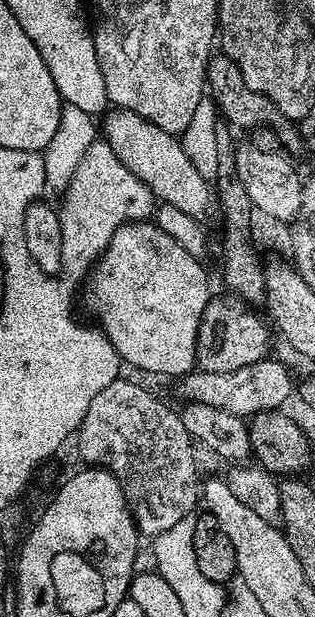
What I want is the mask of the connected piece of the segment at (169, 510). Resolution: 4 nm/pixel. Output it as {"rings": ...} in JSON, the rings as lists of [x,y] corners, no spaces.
{"rings":[[[125,378],[108,382],[108,386],[92,398],[92,406],[88,406],[88,414],[84,414],[76,433],[77,440],[78,452],[86,459],[87,465],[105,468],[118,479],[130,512],[134,515],[134,526],[143,537],[158,536],[176,526],[180,518],[191,515],[194,507],[199,507],[200,479],[198,468],[194,465],[195,441],[191,440],[181,415],[173,412],[164,401],[157,400],[144,385]]]}

